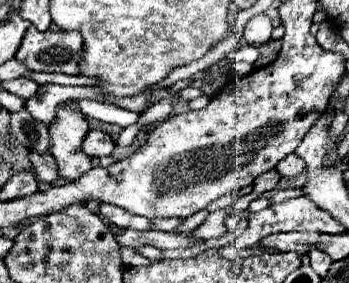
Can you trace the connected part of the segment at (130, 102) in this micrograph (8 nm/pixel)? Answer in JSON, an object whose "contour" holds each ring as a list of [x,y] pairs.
{"contour":[[[146,91],[133,97],[115,97],[116,106],[133,112],[143,112],[150,101],[152,91]]]}

